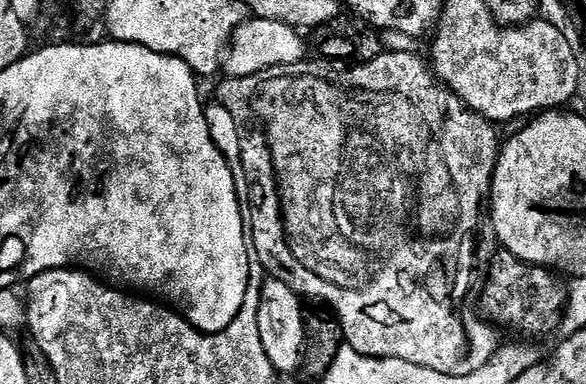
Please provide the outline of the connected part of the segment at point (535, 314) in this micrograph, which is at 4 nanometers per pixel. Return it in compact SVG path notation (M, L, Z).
M501 249L493 253L492 262L486 267L484 289L478 298L479 309L489 323L500 328L505 326L516 334L525 334L528 337L525 339L540 340L536 338L557 333L560 321L564 319L568 292L565 283L559 280L553 271L542 266L532 266L515 258L509 250Z

